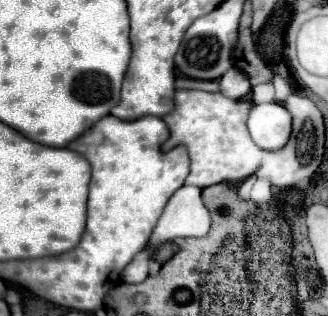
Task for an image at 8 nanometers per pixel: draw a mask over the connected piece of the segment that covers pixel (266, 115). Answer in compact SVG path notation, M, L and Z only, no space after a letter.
M253 104L247 118L247 128L251 138L261 148L281 148L291 134L291 114L279 104Z

